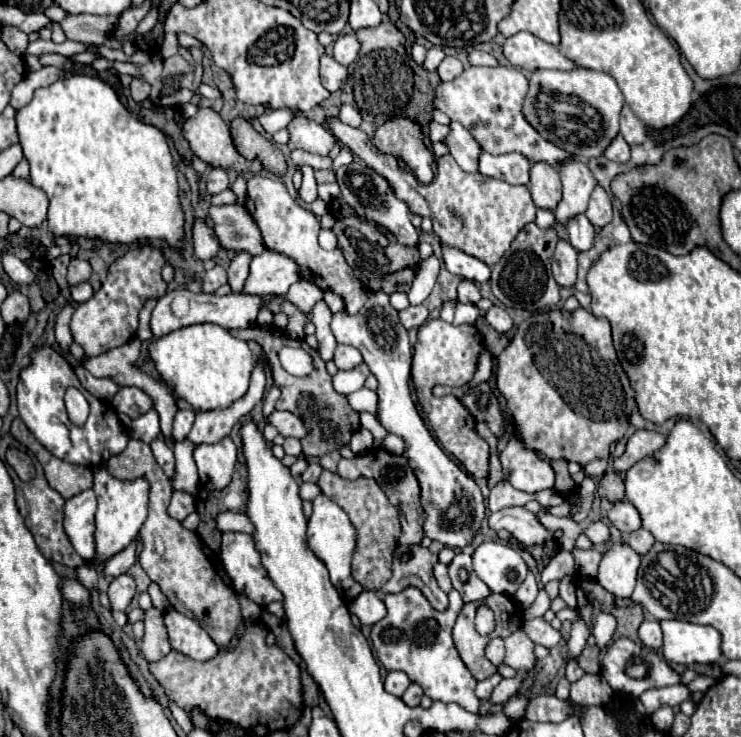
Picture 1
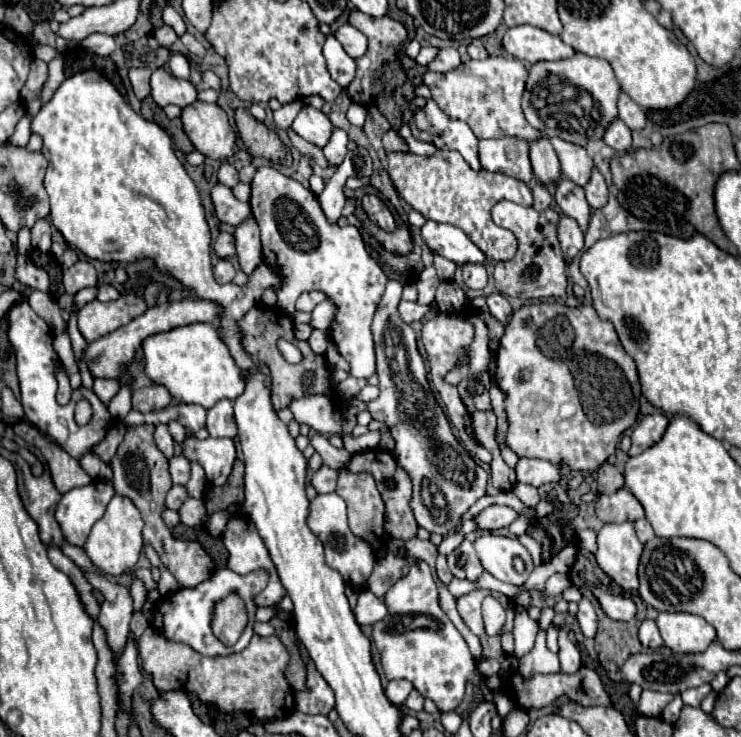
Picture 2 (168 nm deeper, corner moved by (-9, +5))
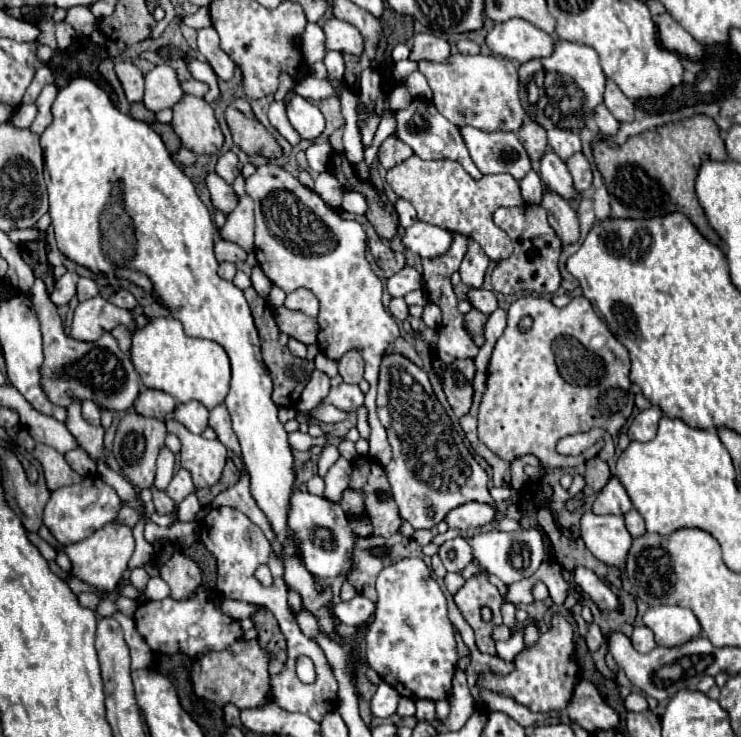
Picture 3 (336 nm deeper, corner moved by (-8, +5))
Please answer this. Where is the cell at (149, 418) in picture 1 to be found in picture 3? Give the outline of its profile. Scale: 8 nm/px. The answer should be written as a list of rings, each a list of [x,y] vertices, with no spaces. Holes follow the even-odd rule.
[[[163,447],[159,457],[157,457],[157,477],[155,477],[155,489],[165,491],[171,477],[173,477],[173,465],[175,465],[175,455]]]

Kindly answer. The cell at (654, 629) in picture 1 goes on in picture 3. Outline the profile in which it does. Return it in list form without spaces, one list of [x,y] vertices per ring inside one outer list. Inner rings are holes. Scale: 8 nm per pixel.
[[[635,627],[633,635],[631,635],[631,643],[639,653],[647,653],[655,647],[655,639],[653,639],[653,631],[649,627]]]

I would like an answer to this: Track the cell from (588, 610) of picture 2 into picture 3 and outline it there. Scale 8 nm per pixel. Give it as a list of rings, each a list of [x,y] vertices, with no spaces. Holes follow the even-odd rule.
[[[587,623],[587,635],[585,635],[585,641],[587,641],[587,647],[589,651],[595,651],[599,645],[603,645],[605,637],[601,635],[599,627],[595,623]]]

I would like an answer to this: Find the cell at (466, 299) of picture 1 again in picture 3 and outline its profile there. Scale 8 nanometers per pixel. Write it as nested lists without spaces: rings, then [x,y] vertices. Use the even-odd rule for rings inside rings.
[[[469,239],[469,247],[467,247],[467,253],[465,253],[465,259],[463,259],[461,267],[459,267],[461,281],[467,287],[479,289],[483,285],[483,277],[487,273],[487,265],[489,265],[489,257],[483,253],[479,243]]]

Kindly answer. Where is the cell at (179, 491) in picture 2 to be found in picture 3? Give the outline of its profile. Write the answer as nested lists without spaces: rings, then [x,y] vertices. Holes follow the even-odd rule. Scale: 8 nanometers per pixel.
[[[151,487],[151,491],[153,491],[153,503],[157,513],[171,513],[175,509],[175,501],[167,493],[155,491],[155,487]]]

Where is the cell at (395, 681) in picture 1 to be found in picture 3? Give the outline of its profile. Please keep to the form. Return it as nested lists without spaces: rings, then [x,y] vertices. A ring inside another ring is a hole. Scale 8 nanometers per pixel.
[[[381,681],[377,687],[377,693],[371,701],[371,711],[375,717],[391,717],[397,711],[397,703],[399,703],[401,695],[397,693],[397,689],[393,689],[389,683]]]

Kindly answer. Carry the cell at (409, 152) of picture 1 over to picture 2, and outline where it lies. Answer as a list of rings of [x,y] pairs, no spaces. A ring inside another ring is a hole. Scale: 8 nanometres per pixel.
[[[392,129],[384,133],[382,145],[384,145],[384,151],[386,151],[386,153],[392,153],[392,151],[396,153],[396,151],[398,151],[398,137],[400,137],[400,135],[398,135],[396,131],[392,131]]]

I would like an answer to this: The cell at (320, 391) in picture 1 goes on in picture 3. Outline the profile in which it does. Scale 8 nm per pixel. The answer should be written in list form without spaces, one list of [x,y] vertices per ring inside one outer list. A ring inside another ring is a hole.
[[[249,287],[245,291],[245,297],[249,301],[249,307],[251,307],[251,313],[253,313],[253,319],[255,319],[255,327],[257,327],[259,337],[261,337],[263,361],[265,361],[269,373],[271,373],[271,379],[273,379],[273,387],[275,387],[273,389],[273,403],[279,405],[279,407],[295,407],[301,391],[305,389],[307,381],[311,379],[315,363],[309,361],[309,359],[299,359],[299,357],[295,357],[295,355],[289,353],[287,335],[277,327],[273,311],[271,311],[271,305],[263,297],[259,297],[259,293],[253,287]]]

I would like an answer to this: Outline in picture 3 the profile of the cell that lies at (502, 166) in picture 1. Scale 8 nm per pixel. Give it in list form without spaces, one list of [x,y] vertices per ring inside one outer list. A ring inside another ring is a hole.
[[[461,127],[471,159],[481,173],[509,173],[517,181],[531,171],[531,161],[515,133],[485,133],[475,127]]]

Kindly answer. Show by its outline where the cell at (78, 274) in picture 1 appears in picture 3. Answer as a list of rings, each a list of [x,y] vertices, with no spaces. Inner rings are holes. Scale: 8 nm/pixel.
[[[67,271],[63,277],[57,279],[55,283],[55,289],[51,293],[51,301],[61,307],[61,305],[67,305],[73,297],[75,297],[75,291],[77,291],[77,281],[79,281],[79,275],[75,271]]]

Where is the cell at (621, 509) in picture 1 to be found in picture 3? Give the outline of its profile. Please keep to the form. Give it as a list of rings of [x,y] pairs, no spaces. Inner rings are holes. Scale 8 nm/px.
[[[617,477],[609,479],[609,483],[603,487],[603,491],[599,491],[593,503],[595,515],[625,515],[631,509],[633,509],[633,503]]]

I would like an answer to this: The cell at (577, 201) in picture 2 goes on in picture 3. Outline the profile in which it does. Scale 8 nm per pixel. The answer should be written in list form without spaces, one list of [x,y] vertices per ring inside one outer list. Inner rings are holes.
[[[547,151],[539,161],[539,175],[541,175],[541,181],[545,181],[545,185],[549,187],[549,191],[561,195],[565,201],[575,199],[577,191],[573,187],[571,173],[567,165],[553,151]]]

